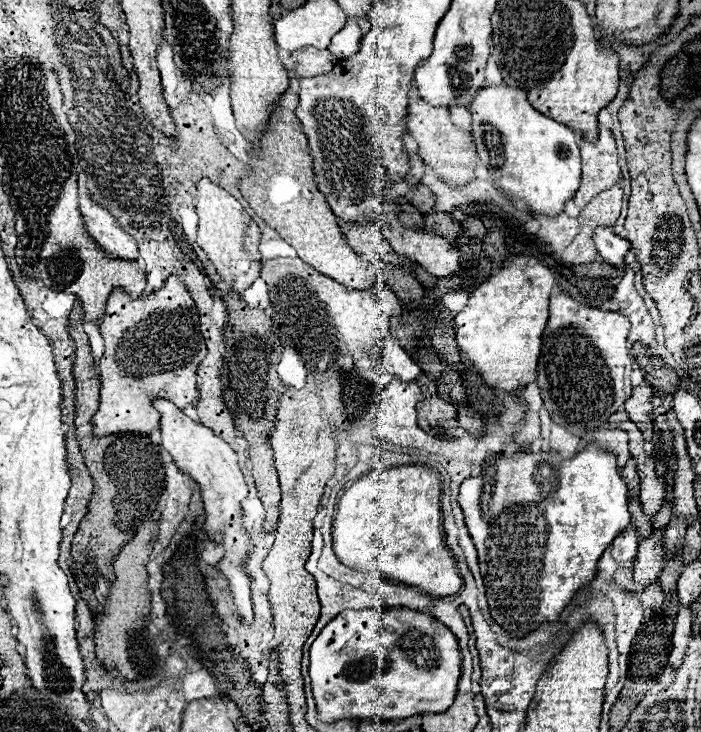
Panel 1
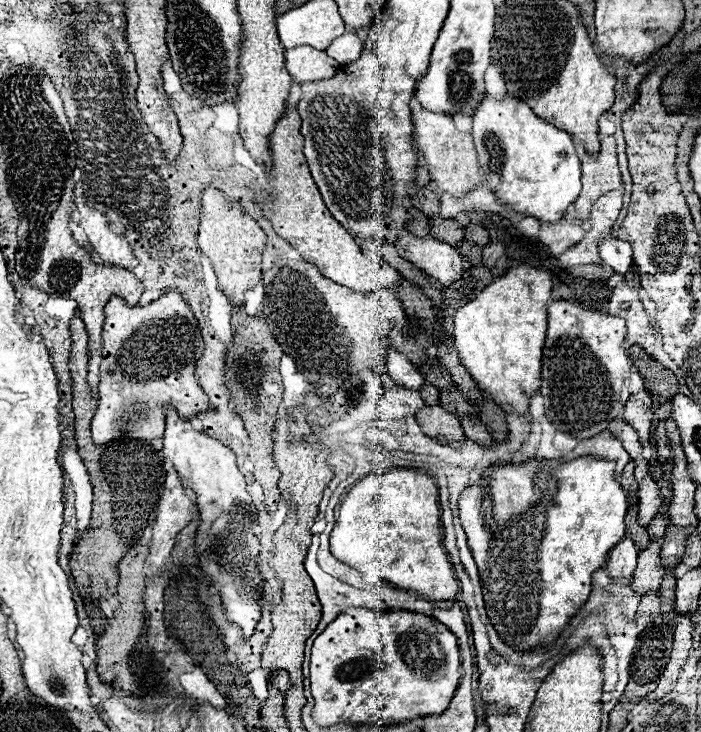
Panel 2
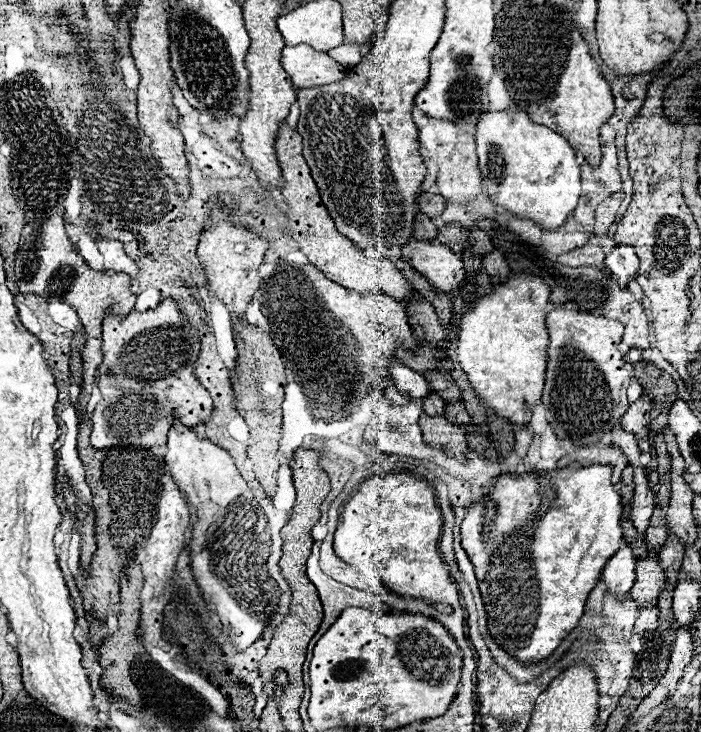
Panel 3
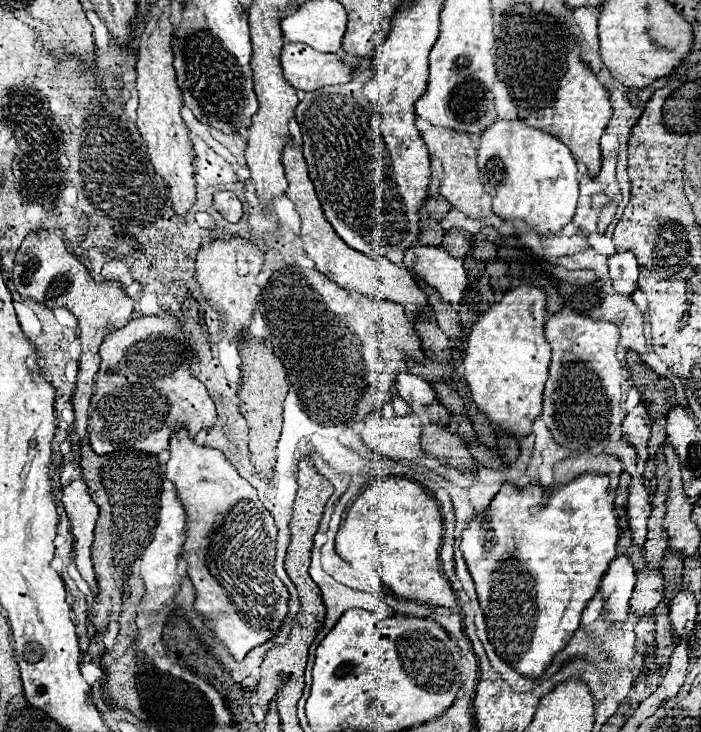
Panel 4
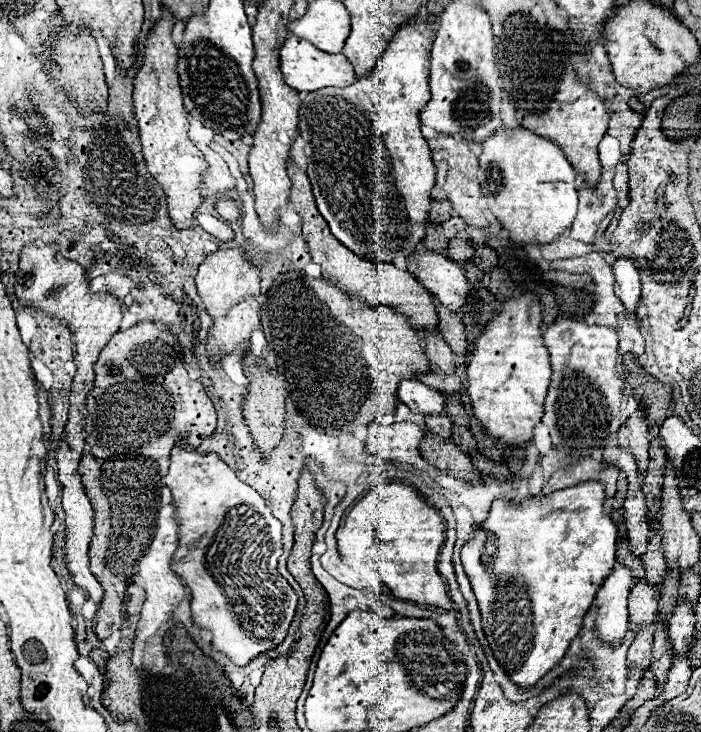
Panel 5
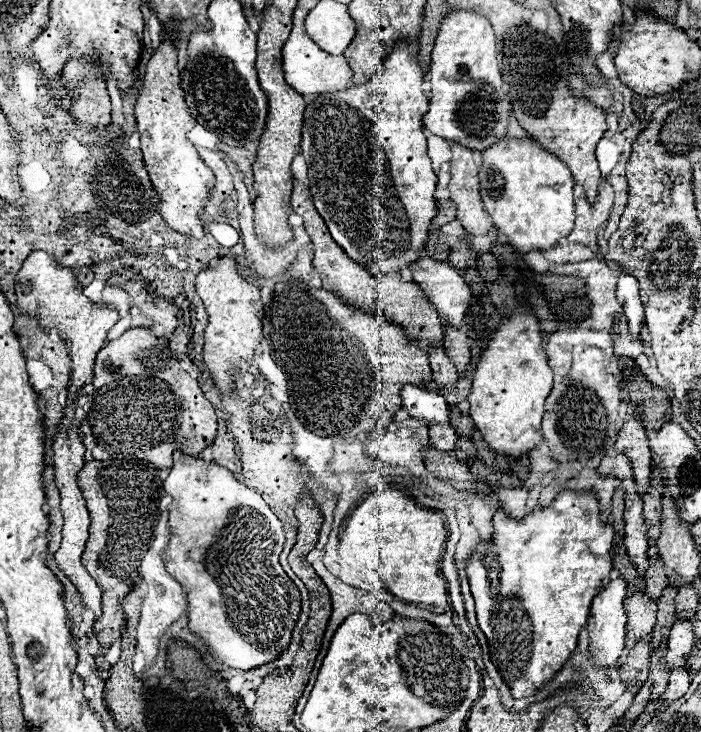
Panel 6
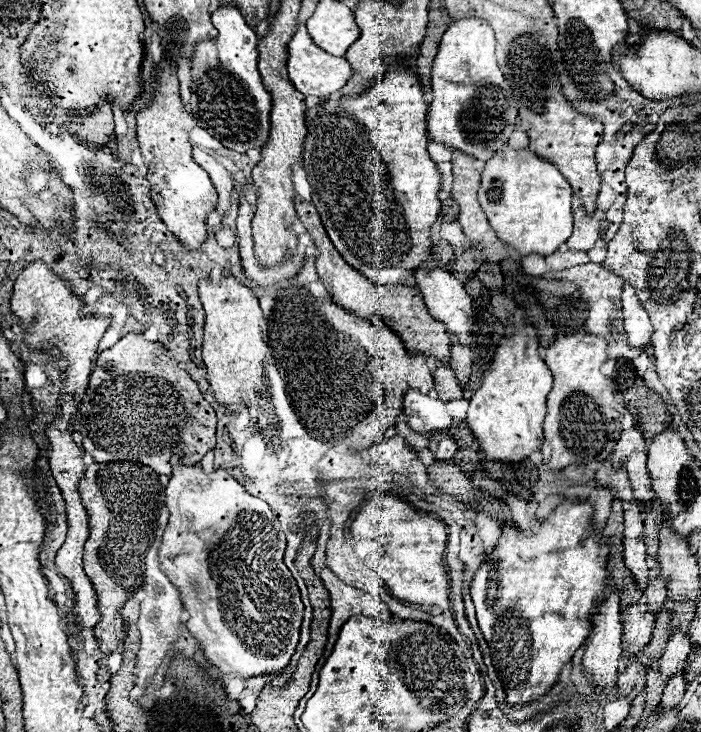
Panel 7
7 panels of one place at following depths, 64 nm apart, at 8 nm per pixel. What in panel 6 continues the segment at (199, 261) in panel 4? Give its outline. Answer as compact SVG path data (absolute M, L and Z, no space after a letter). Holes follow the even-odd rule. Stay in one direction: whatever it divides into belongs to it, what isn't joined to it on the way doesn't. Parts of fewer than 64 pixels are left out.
M224 256L218 258L216 266L208 266L198 274L196 292L200 294L210 316L210 322L204 332L204 362L210 370L213 382L216 386L226 382L226 386L218 386L222 394L228 394L238 388L238 384L234 382L236 374L242 376L247 384L254 384L255 380L249 375L249 369L254 366L256 340L262 338L264 318L258 286L246 276L242 276L242 272L238 270L238 260L234 256Z

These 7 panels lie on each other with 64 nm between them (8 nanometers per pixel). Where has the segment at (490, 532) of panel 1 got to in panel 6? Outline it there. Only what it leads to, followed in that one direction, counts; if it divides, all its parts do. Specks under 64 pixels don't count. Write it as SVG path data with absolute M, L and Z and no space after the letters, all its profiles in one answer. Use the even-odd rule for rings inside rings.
M562 490L550 506L536 508L520 520L498 508L492 526L496 530L494 536L480 540L476 552L466 560L466 574L476 600L478 624L494 648L490 650L494 654L492 662L510 686L512 696L526 698L534 696L542 682L550 680L576 648L592 598L610 580L614 528L600 518L600 504L594 490Z

